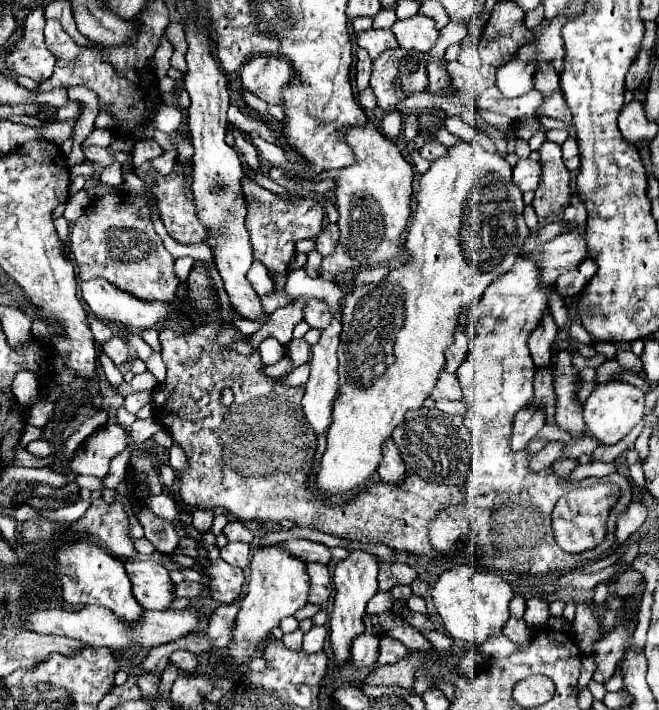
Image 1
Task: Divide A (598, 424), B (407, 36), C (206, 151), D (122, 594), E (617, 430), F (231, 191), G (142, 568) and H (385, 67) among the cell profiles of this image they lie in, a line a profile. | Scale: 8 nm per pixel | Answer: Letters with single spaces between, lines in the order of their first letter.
A E
B
C F
D
G
H

